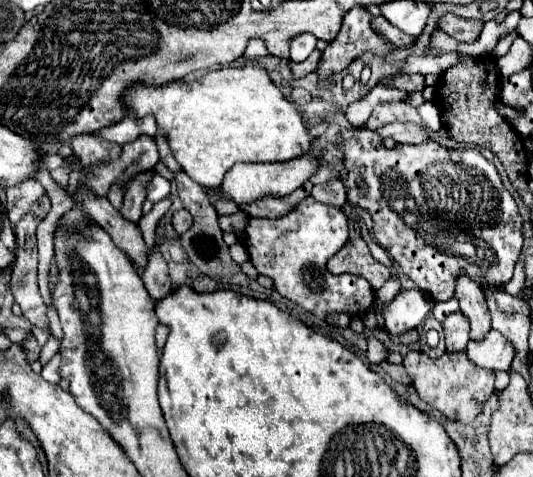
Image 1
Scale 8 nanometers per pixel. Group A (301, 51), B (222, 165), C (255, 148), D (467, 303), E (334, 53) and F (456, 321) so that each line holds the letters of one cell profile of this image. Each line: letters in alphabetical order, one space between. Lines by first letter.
A
B C
D
E
F

